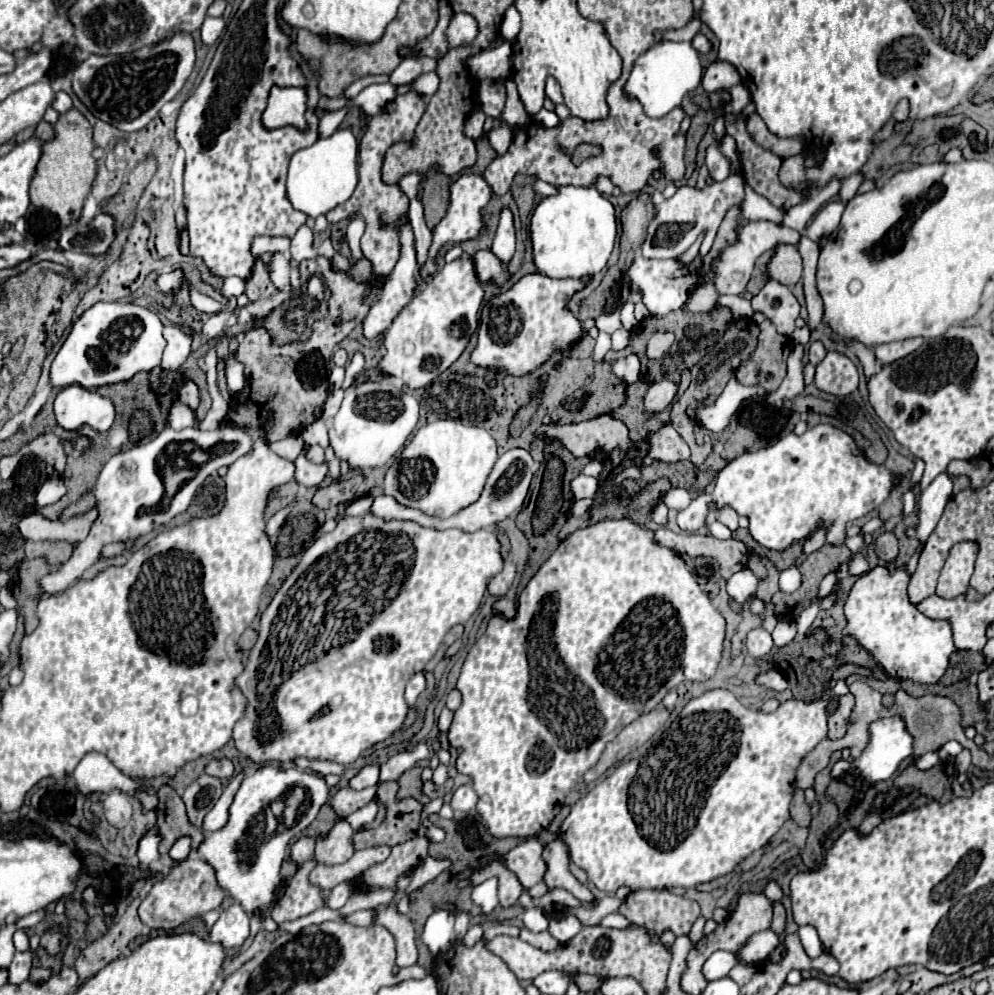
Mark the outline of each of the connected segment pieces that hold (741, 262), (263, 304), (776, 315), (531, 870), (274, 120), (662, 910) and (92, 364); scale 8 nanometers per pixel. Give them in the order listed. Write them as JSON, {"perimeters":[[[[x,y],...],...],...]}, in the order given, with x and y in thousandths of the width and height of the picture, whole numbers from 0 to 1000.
{"perimeters":[[[[753,223],[751,227],[746,227],[746,231],[742,235],[742,241],[736,247],[732,247],[724,255],[724,259],[718,263],[720,273],[722,273],[720,289],[724,291],[724,295],[748,295],[751,285],[753,285],[753,281],[757,277],[757,271],[759,271],[759,263],[763,261],[763,257],[767,257],[771,251],[779,249],[783,243],[803,247],[805,233],[801,233],[797,229],[791,229],[791,227],[783,227],[779,223]]],[[[258,261],[256,271],[247,283],[247,297],[249,314],[260,324],[264,324],[264,320],[268,320],[286,302],[286,293],[282,293],[272,283],[272,269],[264,261]]],[[[773,281],[765,295],[757,299],[757,310],[759,314],[767,314],[771,320],[775,320],[789,338],[797,336],[797,326],[805,316],[805,304],[797,291],[781,281]]],[[[531,842],[507,860],[507,870],[523,882],[527,892],[533,892],[533,888],[547,884],[549,866],[545,862],[545,854],[547,850],[539,842]]],[[[276,86],[270,98],[270,109],[264,115],[264,123],[268,129],[284,129],[298,127],[308,131],[306,121],[308,111],[308,90],[306,88],[280,88]]],[[[640,894],[634,896],[632,903],[626,907],[624,915],[626,921],[630,921],[634,927],[648,931],[656,939],[664,939],[668,935],[676,935],[680,941],[692,939],[700,923],[704,921],[704,911],[698,905],[692,905],[688,901],[676,898],[672,894]]],[[[99,304],[72,328],[66,344],[52,364],[50,382],[56,390],[78,386],[91,392],[127,384],[139,374],[151,374],[163,364],[167,348],[163,330],[159,316],[149,310],[131,304]]]]}

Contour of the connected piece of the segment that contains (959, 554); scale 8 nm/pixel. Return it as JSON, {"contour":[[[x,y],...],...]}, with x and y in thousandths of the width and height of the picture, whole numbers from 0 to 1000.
{"contour":[[[966,545],[956,553],[956,559],[946,575],[942,597],[948,601],[962,601],[972,597],[976,579],[980,575],[980,565],[984,559],[982,545]]]}

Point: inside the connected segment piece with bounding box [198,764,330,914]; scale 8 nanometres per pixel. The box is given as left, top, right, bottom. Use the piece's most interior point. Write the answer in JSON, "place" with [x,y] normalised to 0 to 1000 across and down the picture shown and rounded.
{"place":[248,857]}

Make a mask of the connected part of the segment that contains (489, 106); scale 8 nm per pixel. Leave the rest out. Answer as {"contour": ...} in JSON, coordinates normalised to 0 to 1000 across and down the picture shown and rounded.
{"contour":[[[483,80],[481,101],[483,101],[485,112],[491,118],[501,119],[509,103],[507,80]]]}

